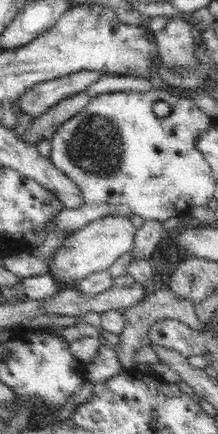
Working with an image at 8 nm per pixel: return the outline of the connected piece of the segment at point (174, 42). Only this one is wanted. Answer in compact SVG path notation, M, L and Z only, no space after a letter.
M168 18L166 26L154 34L160 61L170 69L197 67L194 35L191 25L184 18Z

